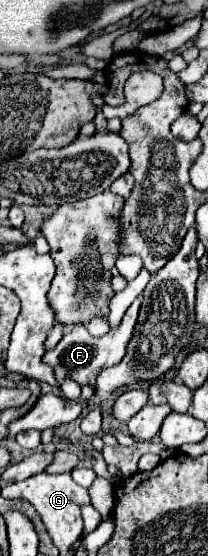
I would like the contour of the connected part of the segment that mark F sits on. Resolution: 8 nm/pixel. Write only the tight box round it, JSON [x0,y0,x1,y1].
[43,297,141,395]

